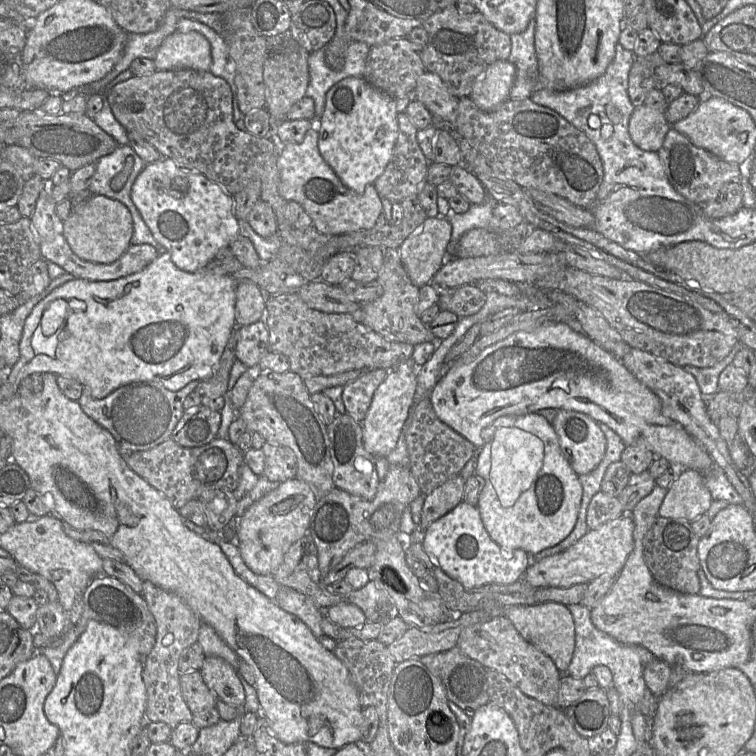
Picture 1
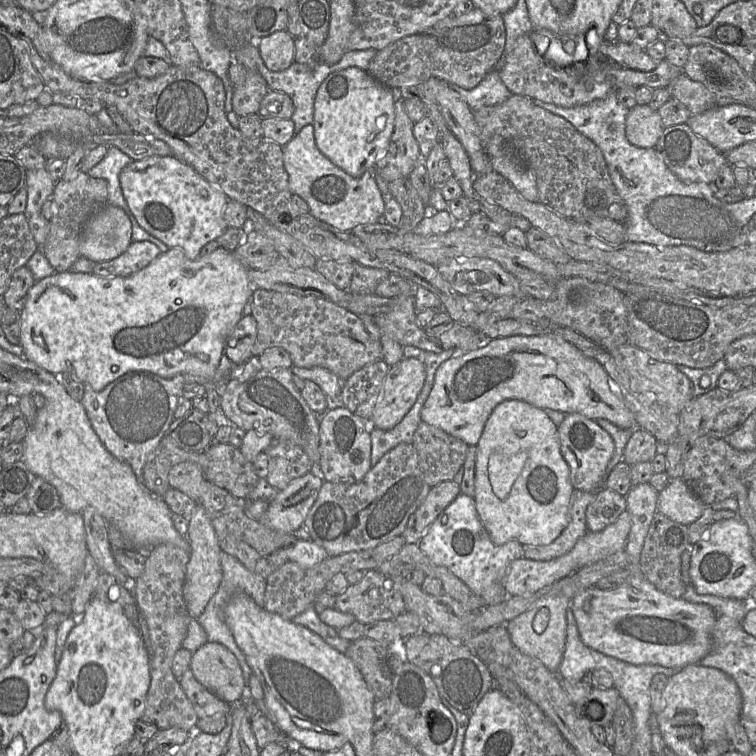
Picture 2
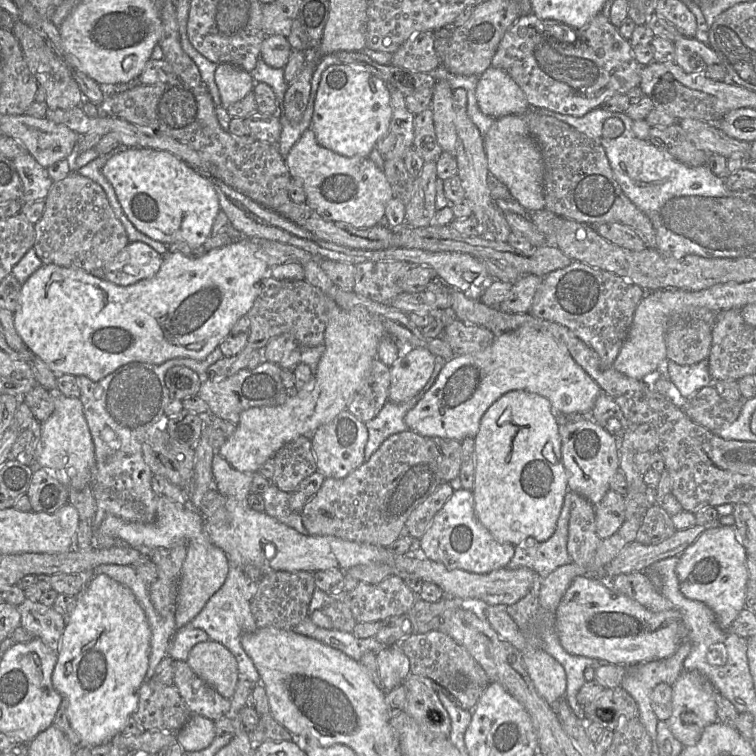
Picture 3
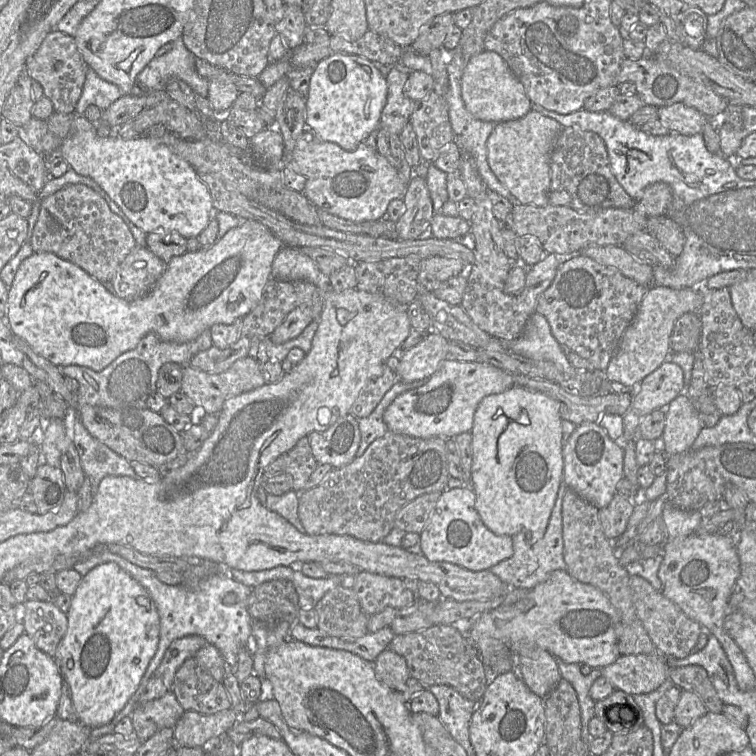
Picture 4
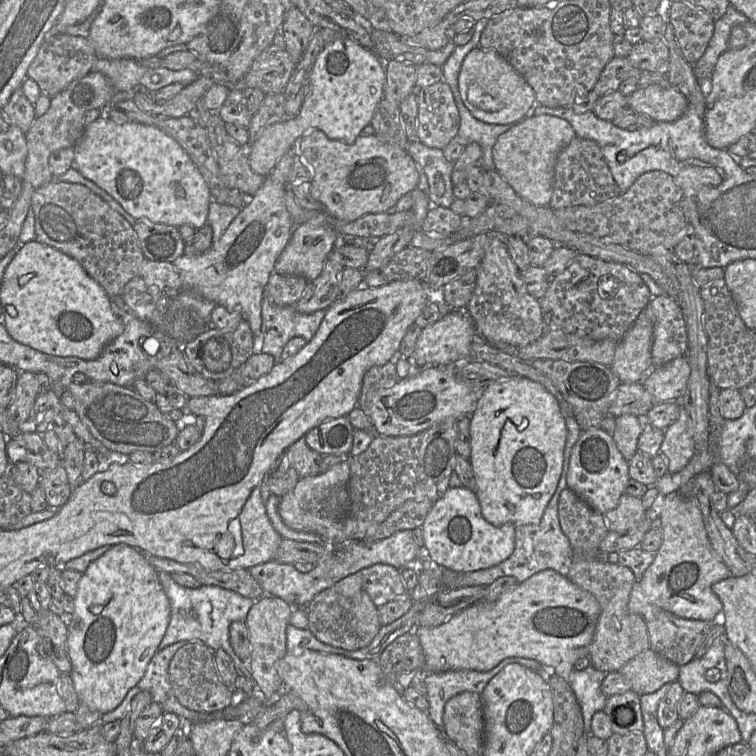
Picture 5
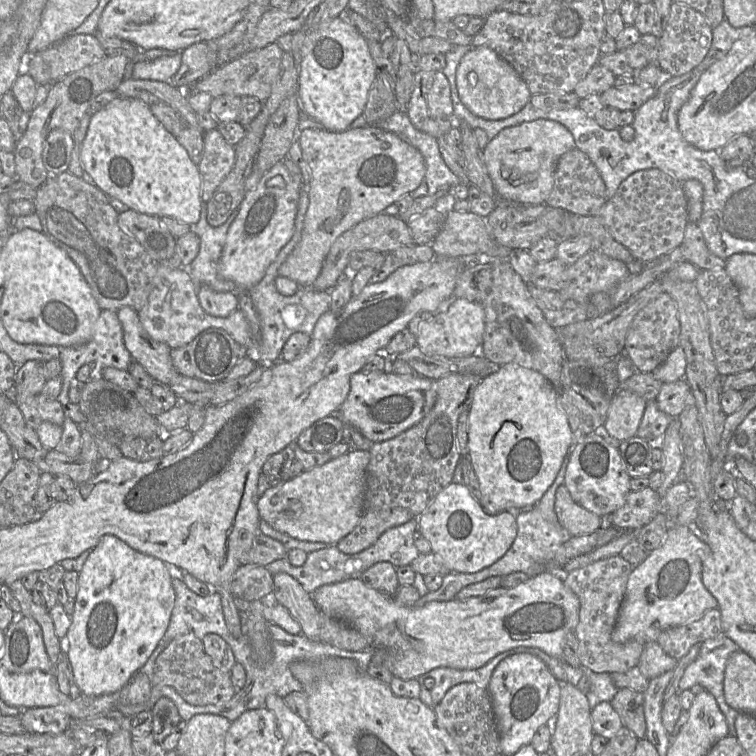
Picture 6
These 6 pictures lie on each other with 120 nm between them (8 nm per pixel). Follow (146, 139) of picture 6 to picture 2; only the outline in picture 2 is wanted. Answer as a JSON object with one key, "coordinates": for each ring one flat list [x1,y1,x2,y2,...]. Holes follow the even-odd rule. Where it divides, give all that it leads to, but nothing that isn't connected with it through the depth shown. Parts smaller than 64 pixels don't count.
{"coordinates":[[149,156,132,161,121,171,120,184,139,225,170,248,181,247,191,260,198,258,205,244,228,229,223,218,229,202,225,193,174,156]]}

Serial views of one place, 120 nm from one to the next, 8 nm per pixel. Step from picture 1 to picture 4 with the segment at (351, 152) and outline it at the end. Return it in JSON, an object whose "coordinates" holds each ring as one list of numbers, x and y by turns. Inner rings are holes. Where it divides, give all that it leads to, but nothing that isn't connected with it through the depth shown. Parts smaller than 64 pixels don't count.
{"coordinates":[[335,54,321,60,310,80,306,97,306,124,327,142,333,142,347,151,353,151,368,135,380,127,382,110,388,96,387,79,383,72,365,57,353,54]]}

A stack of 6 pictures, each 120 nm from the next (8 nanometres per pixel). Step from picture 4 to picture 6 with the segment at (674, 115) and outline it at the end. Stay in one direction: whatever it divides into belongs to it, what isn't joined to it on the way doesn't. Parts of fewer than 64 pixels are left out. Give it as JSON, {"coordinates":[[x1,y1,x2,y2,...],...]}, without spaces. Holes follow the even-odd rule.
{"coordinates":[[634,83,622,87,613,86,600,94,600,98,604,106,611,106,620,111,635,111,655,94,656,87]]}

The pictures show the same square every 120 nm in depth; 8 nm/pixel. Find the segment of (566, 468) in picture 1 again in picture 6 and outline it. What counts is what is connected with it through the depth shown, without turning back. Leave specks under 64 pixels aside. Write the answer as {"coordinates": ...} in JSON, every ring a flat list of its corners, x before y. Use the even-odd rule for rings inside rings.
{"coordinates":[[513,363,501,365,496,372,483,378,477,385,468,409,468,415,468,458,479,481,480,504,484,511,490,515,509,511,516,516,516,513,520,510,532,508,555,481,570,446,576,445,575,432,571,431,567,417,560,407,557,389,542,374,535,370]]}

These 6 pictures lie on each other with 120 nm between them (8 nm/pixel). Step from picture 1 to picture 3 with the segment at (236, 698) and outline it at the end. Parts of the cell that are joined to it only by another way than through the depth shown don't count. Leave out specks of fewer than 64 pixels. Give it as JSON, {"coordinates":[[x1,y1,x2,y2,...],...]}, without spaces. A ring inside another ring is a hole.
{"coordinates":[[211,639,198,643,186,663,222,697,229,700,233,697,239,680,238,664,224,645]]}

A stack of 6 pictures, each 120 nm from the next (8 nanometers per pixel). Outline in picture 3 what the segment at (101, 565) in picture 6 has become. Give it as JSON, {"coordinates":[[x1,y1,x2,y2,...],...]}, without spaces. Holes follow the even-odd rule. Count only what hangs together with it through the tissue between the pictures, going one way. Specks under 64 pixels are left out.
{"coordinates":[[101,573,89,580,85,589,76,597,76,605,71,614,66,617,66,626,61,638,60,648,57,652,57,662,52,674,52,684,67,702,67,716,71,728,78,735,81,745,94,747,102,745,122,733,127,719,133,715,139,702,139,692,145,682,145,675,149,668,149,654,151,647,151,629,146,614,133,592,126,586,113,580,108,575]]}

